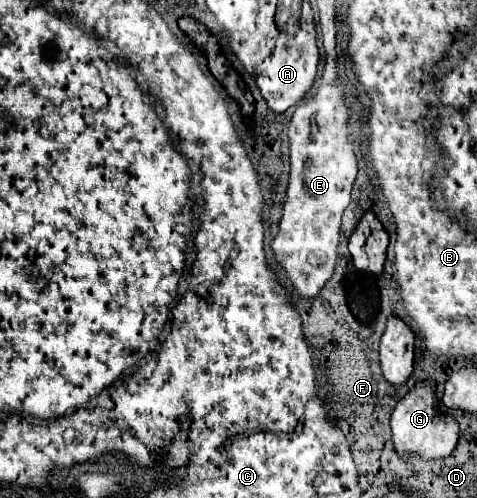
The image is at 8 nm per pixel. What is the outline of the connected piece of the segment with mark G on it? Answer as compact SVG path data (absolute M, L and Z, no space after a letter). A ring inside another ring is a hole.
M415 387L401 397L401 401L397 403L391 415L391 431L393 431L395 451L403 459L407 457L441 459L455 449L459 441L459 425L447 409L443 407L439 409L439 407L441 407L439 399L435 397L435 391L429 387Z

